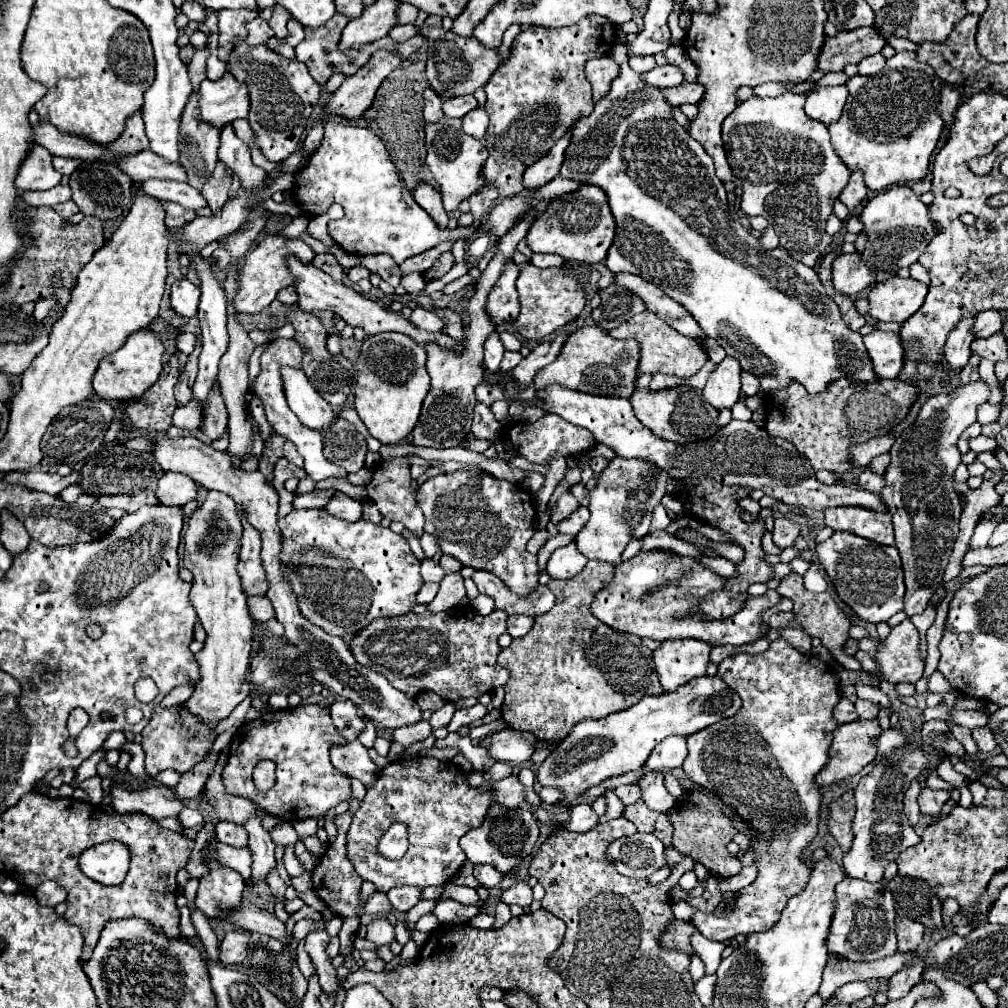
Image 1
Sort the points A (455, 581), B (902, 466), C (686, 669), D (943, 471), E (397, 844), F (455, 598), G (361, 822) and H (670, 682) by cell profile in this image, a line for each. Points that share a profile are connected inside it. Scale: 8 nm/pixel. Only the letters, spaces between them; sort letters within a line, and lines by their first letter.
A F
B D
C H
E
G

